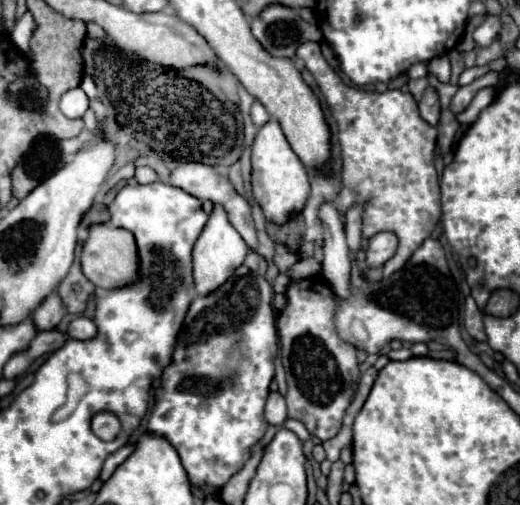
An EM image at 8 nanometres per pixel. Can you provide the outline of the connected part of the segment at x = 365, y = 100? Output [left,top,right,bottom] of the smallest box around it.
[296,43,440,277]

